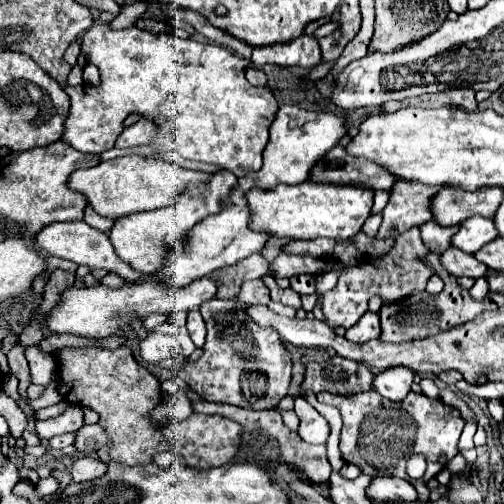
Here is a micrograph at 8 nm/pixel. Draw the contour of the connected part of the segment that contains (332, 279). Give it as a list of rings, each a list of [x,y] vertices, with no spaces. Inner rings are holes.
[[[334,271],[320,275],[320,277],[316,279],[316,295],[324,295],[326,291],[334,289],[336,281],[338,281],[338,273],[334,273]]]

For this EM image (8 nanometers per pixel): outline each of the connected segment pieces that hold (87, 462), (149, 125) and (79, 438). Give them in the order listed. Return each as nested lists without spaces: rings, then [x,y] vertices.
[[[80,457],[72,463],[70,467],[70,473],[72,473],[72,481],[80,483],[80,481],[90,481],[90,479],[96,479],[96,477],[102,477],[106,473],[108,465],[100,459],[94,459],[94,457]]]
[[[140,119],[134,125],[126,127],[120,137],[116,139],[116,147],[136,147],[136,145],[148,145],[158,135],[158,125],[152,119]]]
[[[84,425],[76,431],[74,447],[80,453],[94,453],[100,447],[104,447],[106,443],[108,443],[108,437],[106,437],[104,429],[100,429],[100,425]]]

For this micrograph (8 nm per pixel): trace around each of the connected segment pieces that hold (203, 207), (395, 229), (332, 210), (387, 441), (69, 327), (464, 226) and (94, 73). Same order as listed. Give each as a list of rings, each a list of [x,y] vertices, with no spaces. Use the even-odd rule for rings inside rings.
[[[218,171],[212,175],[212,179],[206,185],[192,187],[188,193],[178,197],[178,203],[174,207],[146,211],[146,213],[134,213],[126,215],[114,221],[114,227],[110,231],[110,241],[114,245],[116,255],[126,261],[132,269],[136,269],[142,275],[152,275],[168,255],[168,249],[172,245],[180,243],[180,237],[188,229],[192,229],[194,223],[198,223],[202,217],[218,213],[224,197],[228,197],[230,189],[236,185],[236,175],[230,171]]]
[[[398,181],[390,191],[390,201],[386,205],[384,221],[376,233],[376,239],[398,237],[412,225],[422,225],[432,219],[430,199],[442,187],[428,187],[416,181]]]
[[[304,181],[298,185],[278,185],[272,193],[248,193],[252,229],[268,231],[268,235],[290,237],[290,239],[316,239],[328,237],[346,241],[354,237],[364,221],[370,217],[374,191],[362,185],[334,185]]]
[[[376,391],[360,393],[360,397],[332,397],[332,393],[318,393],[320,403],[328,403],[340,409],[344,427],[340,435],[340,451],[346,463],[354,463],[364,475],[372,477],[402,477],[408,479],[406,461],[412,453],[426,457],[426,473],[422,479],[414,479],[412,485],[418,491],[420,501],[430,499],[428,481],[444,469],[444,465],[458,455],[458,439],[464,429],[460,411],[444,405],[440,399],[430,399],[422,393],[408,393],[400,403],[390,403]]]
[[[204,277],[194,281],[192,285],[170,291],[158,283],[140,283],[140,285],[124,285],[120,289],[108,289],[104,285],[82,287],[82,289],[66,289],[60,303],[46,317],[50,333],[76,333],[82,337],[108,337],[116,335],[116,331],[130,325],[132,317],[144,319],[148,313],[172,313],[172,311],[192,311],[198,309],[204,301],[216,295],[216,281]]]
[[[476,215],[460,223],[460,231],[452,237],[452,245],[466,253],[476,253],[480,247],[484,247],[488,241],[496,237],[498,231],[494,227],[494,221]]]
[[[88,63],[83,69],[83,80],[85,83],[90,83],[94,86],[100,84],[100,74],[98,68],[94,64]]]

